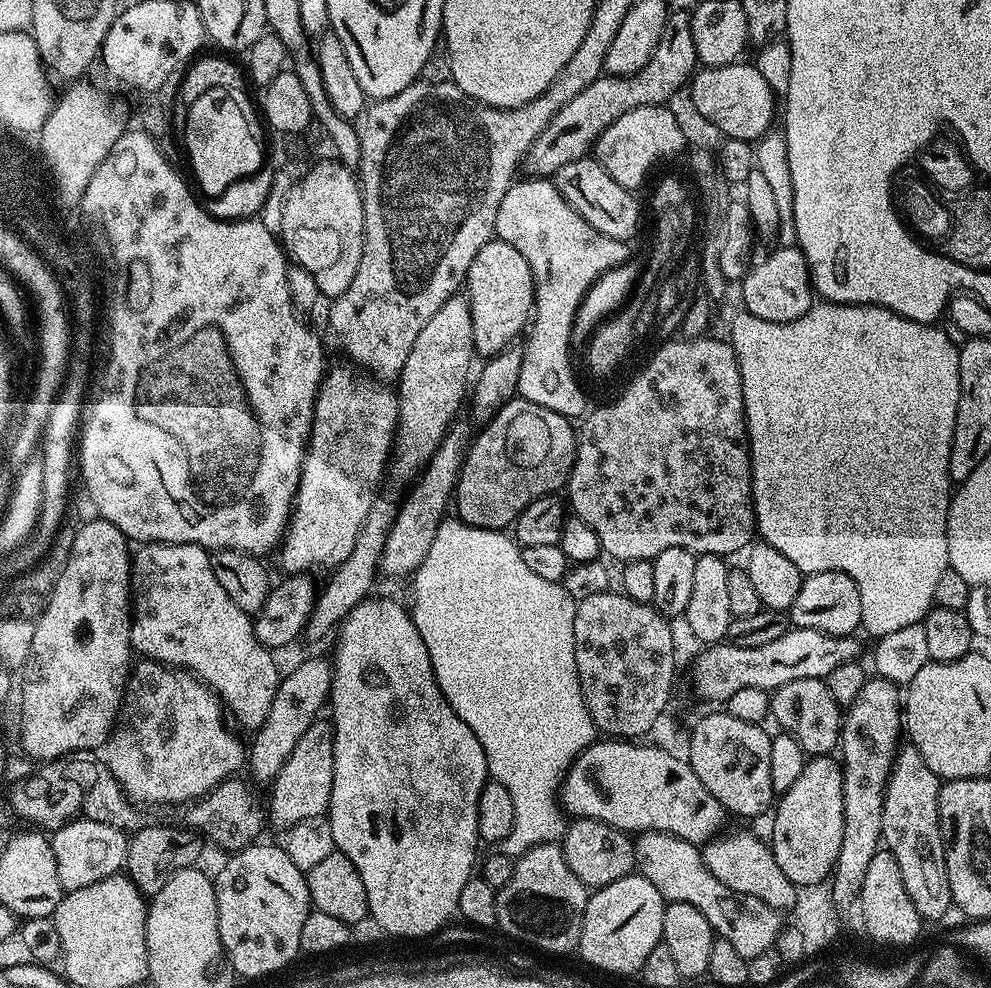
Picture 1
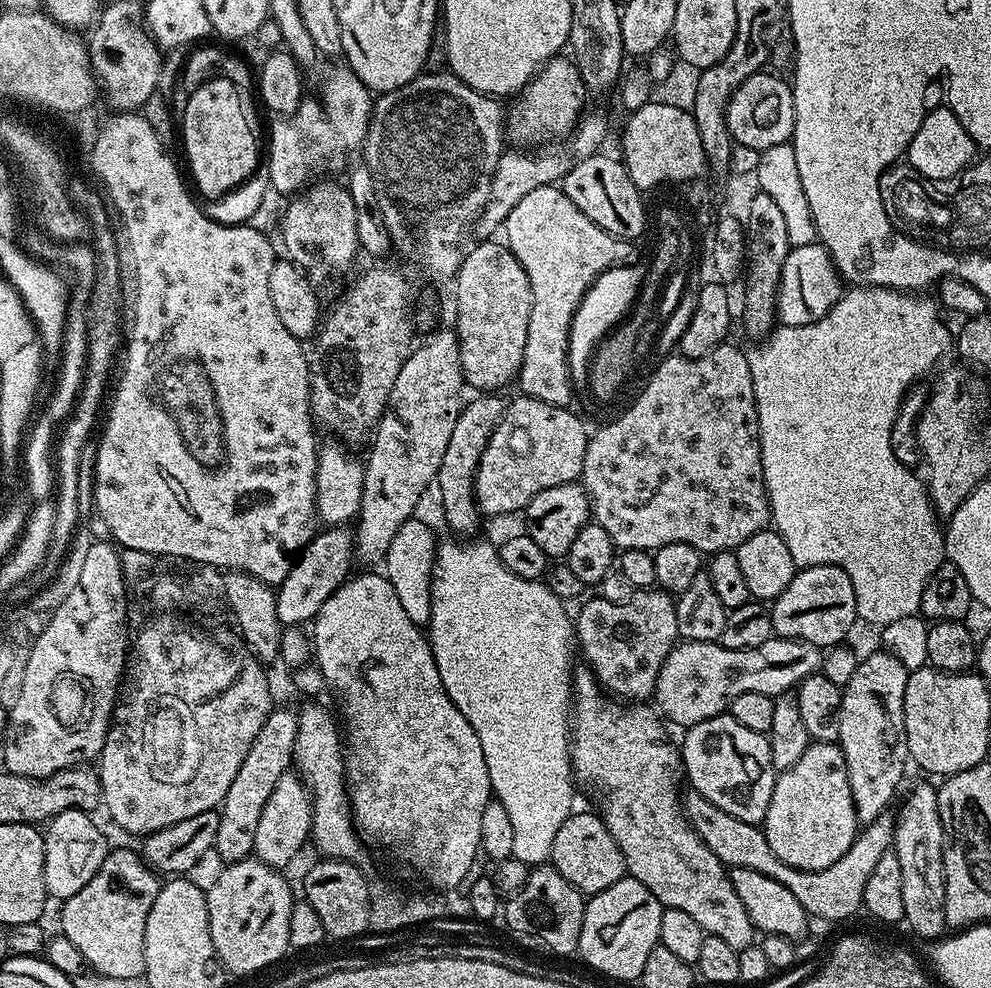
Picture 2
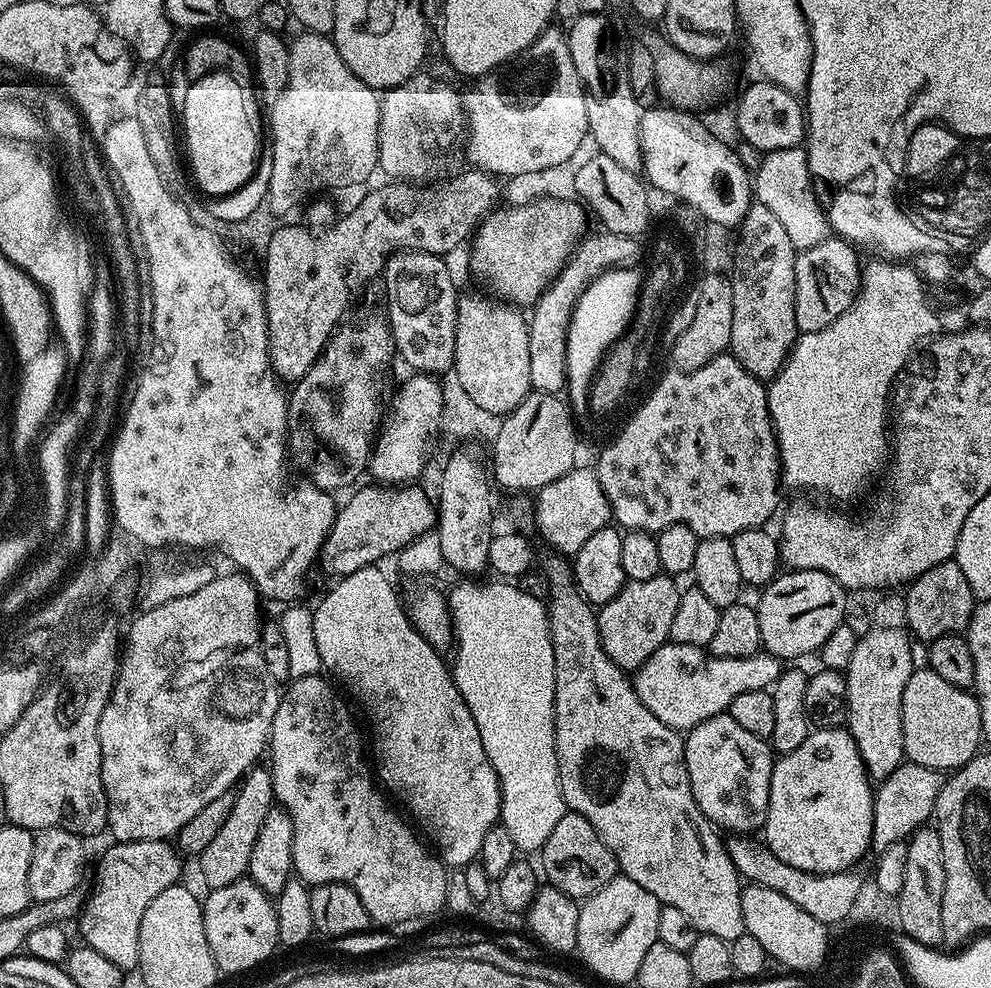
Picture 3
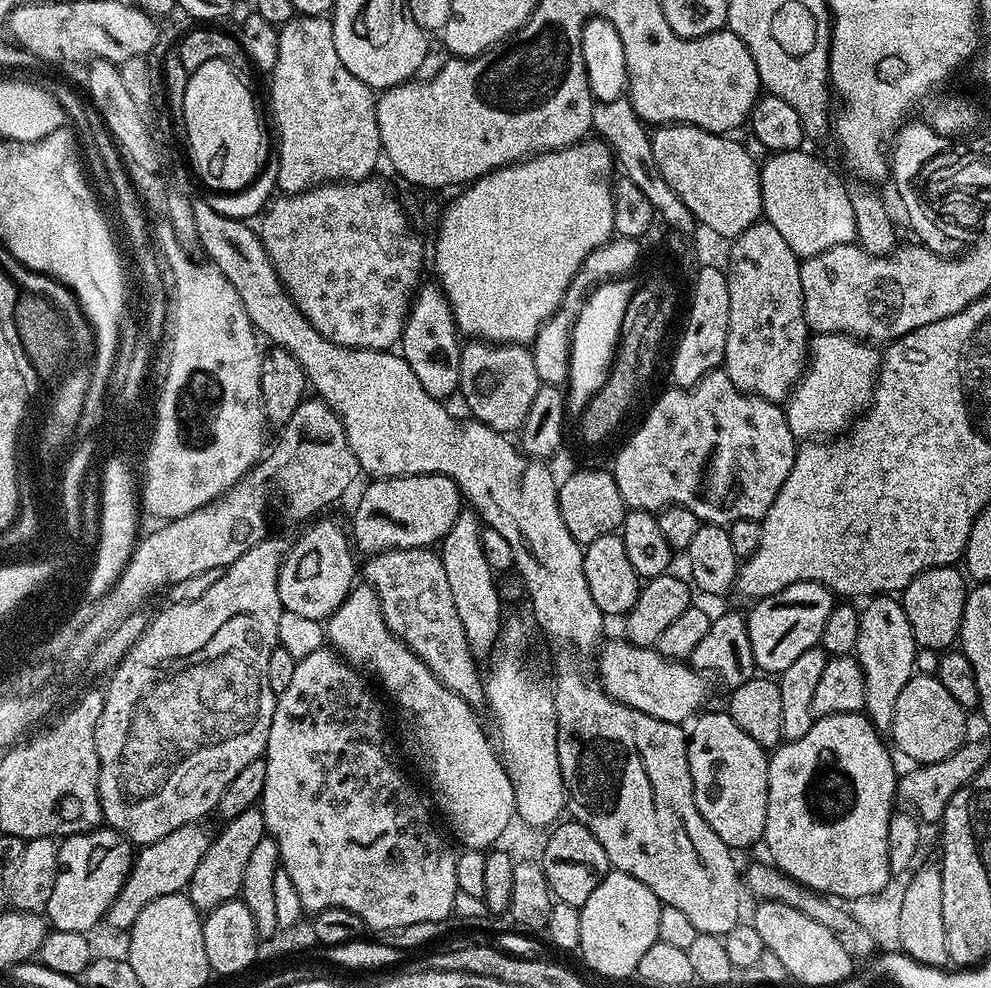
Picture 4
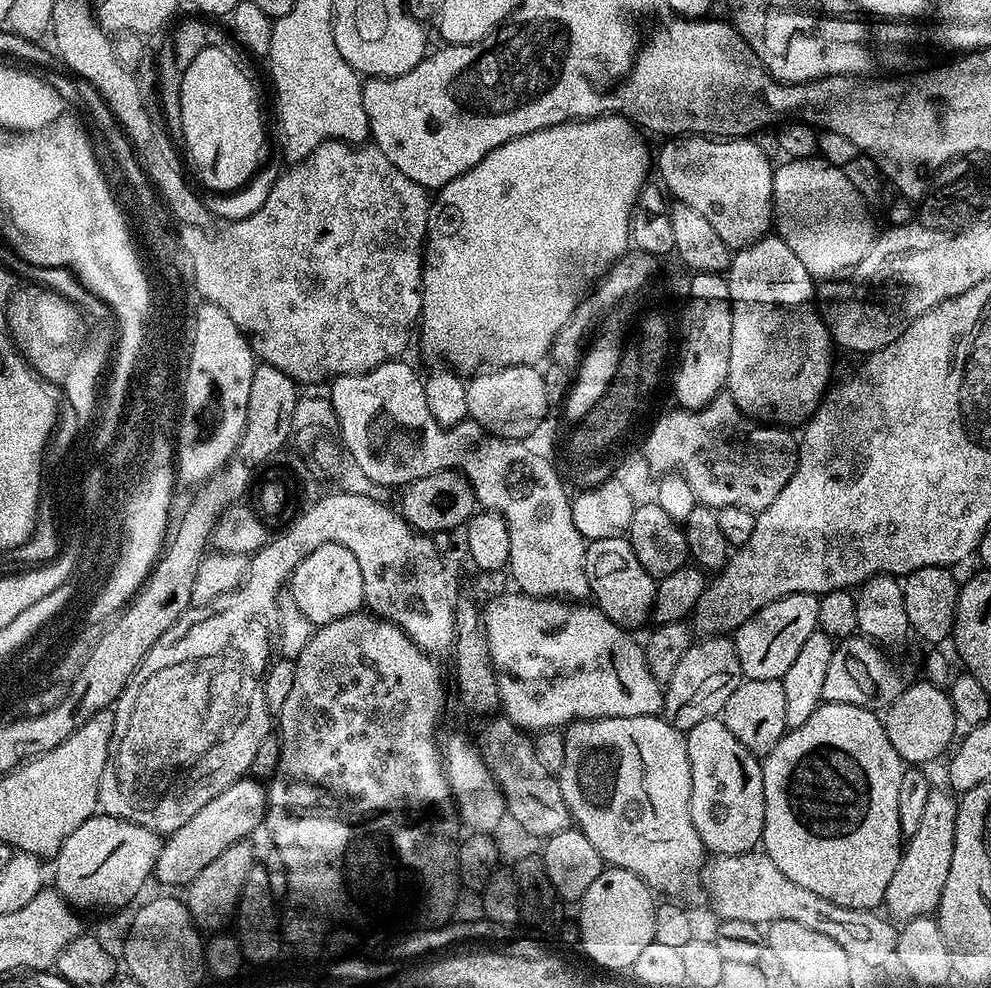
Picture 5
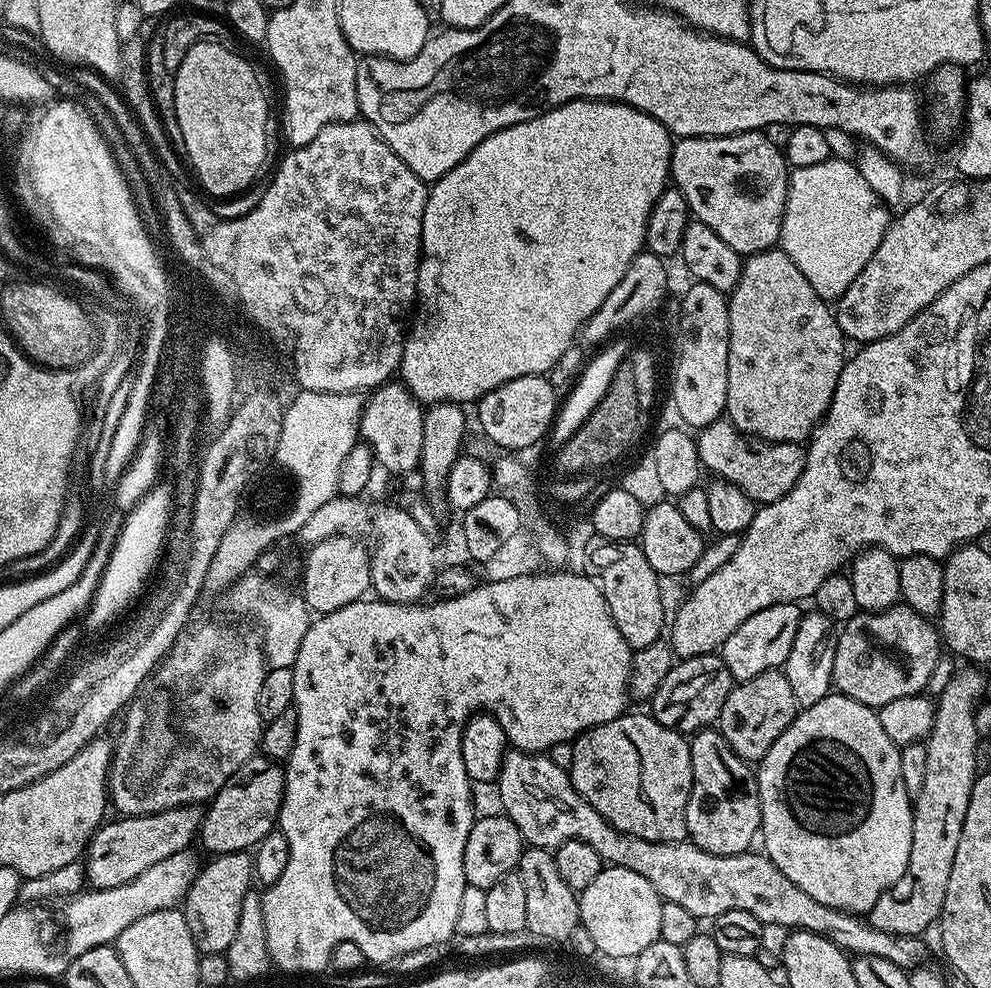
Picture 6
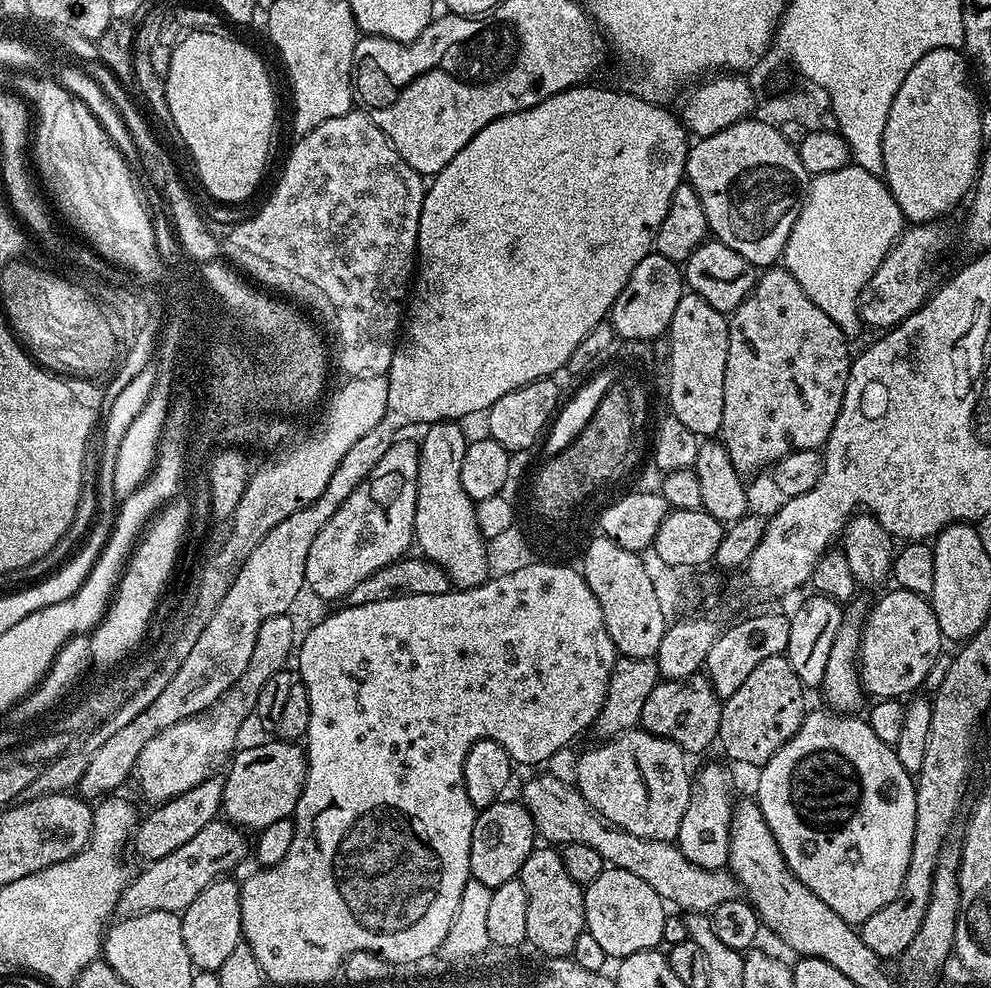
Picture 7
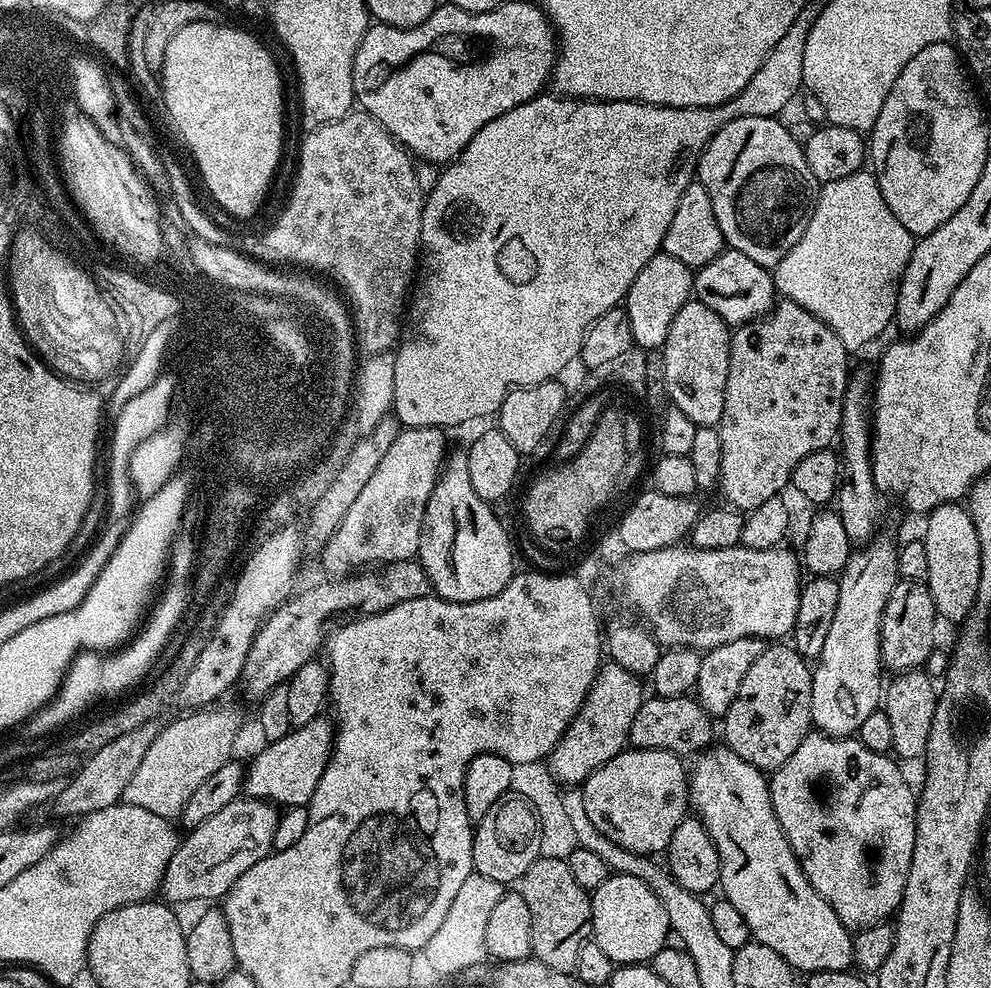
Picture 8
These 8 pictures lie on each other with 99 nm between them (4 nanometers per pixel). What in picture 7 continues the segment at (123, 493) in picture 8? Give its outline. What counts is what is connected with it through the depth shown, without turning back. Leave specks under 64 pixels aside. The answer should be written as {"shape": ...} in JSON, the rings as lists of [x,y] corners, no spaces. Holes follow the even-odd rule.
{"shape":[[[151,360],[140,370],[139,374],[129,382],[125,389],[120,391],[112,406],[106,410],[100,436],[104,440],[104,453],[99,470],[99,482],[97,484],[97,508],[94,522],[90,525],[89,532],[81,545],[81,548],[58,570],[52,572],[44,578],[44,600],[52,596],[52,600],[57,606],[63,605],[66,598],[72,597],[82,586],[82,582],[88,580],[89,572],[93,569],[94,562],[97,561],[98,554],[104,549],[109,536],[113,532],[114,522],[116,521],[116,509],[118,501],[114,494],[114,469],[115,459],[118,458],[119,447],[122,446],[123,435],[126,434],[134,419],[141,413],[143,406],[149,400],[149,394],[153,392],[153,386],[158,383],[158,363]]]}

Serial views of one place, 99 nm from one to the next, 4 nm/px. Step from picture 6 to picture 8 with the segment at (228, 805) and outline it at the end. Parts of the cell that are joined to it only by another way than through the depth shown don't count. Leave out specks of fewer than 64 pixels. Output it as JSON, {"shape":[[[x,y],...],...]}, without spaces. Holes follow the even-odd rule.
{"shape":[[[321,714],[314,718],[314,722],[293,728],[282,738],[265,743],[265,748],[252,761],[247,761],[243,791],[251,799],[267,800],[277,806],[293,808],[299,804],[307,805],[332,756],[333,743],[334,724],[329,717],[327,720],[327,715]]]}

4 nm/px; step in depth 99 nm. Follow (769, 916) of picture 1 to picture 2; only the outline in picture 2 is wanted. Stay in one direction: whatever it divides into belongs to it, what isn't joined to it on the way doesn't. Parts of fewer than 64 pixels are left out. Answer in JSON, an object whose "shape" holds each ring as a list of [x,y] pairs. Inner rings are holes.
{"shape":[[[580,666],[572,674],[572,703],[570,705],[570,751],[572,754],[572,774],[577,785],[584,784],[592,795],[595,811],[603,820],[606,830],[614,834],[618,850],[622,850],[624,867],[633,880],[642,882],[654,898],[665,908],[683,910],[690,914],[698,926],[709,936],[722,938],[729,946],[738,950],[754,942],[754,929],[742,898],[732,885],[729,869],[722,861],[714,858],[714,850],[698,838],[698,834],[688,824],[682,803],[682,761],[680,749],[668,741],[664,733],[665,721],[655,707],[644,702],[629,706],[608,695],[600,686],[591,668]]]}

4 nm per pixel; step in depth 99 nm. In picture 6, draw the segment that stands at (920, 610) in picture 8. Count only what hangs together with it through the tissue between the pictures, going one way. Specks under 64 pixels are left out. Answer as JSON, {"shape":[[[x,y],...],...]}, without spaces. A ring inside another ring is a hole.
{"shape":[[[907,606],[854,615],[839,633],[832,675],[835,691],[877,710],[886,706],[886,702],[921,695],[942,655],[942,637],[937,625]]]}

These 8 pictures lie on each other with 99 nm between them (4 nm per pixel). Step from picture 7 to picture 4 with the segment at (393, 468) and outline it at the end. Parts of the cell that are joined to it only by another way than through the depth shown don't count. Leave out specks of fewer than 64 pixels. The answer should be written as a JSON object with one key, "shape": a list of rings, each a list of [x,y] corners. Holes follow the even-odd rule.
{"shape":[[[319,520],[305,527],[309,528],[297,538],[296,544],[294,540],[287,556],[281,562],[278,574],[278,598],[283,611],[324,622],[334,614],[334,610],[338,610],[338,606],[357,583],[358,564],[352,561],[351,551],[340,552],[339,526],[332,520]]]}

